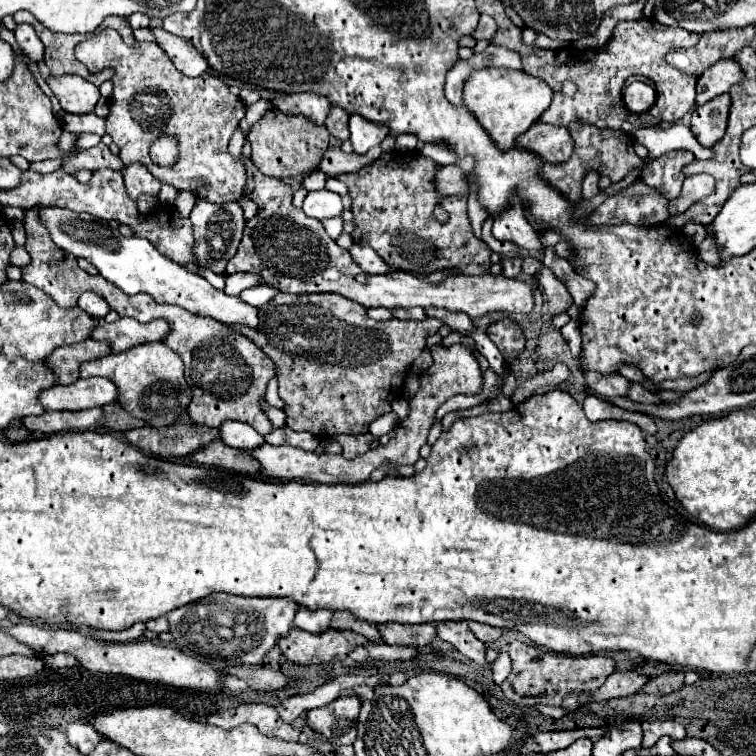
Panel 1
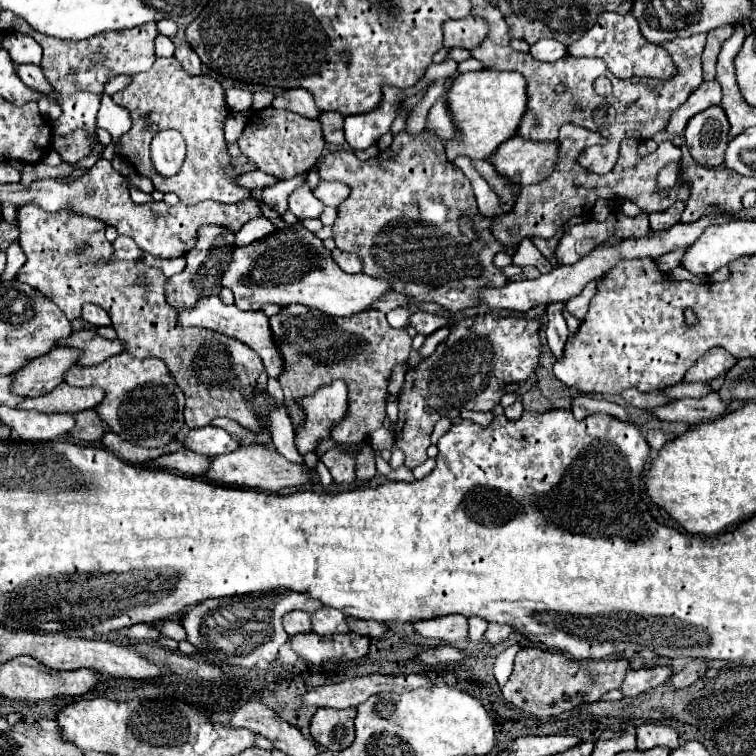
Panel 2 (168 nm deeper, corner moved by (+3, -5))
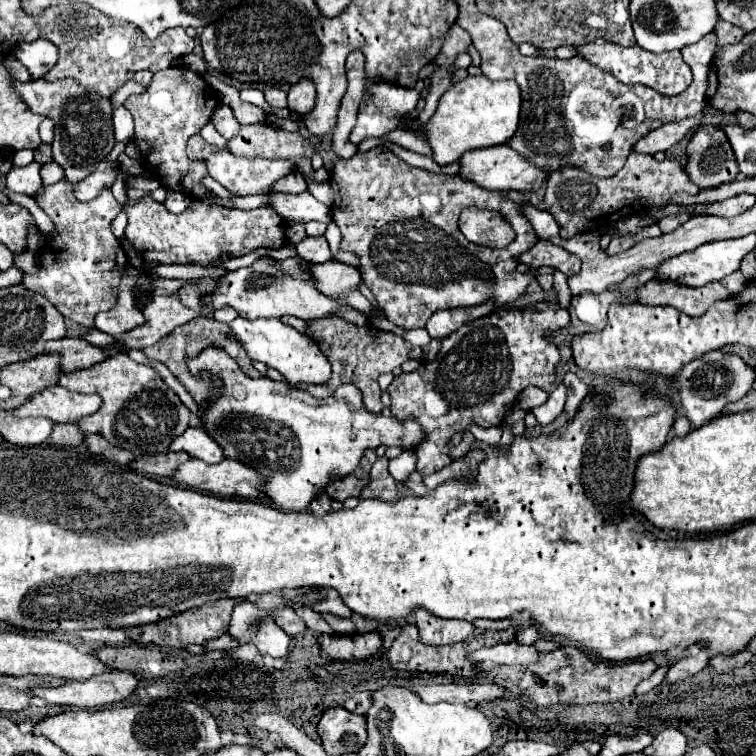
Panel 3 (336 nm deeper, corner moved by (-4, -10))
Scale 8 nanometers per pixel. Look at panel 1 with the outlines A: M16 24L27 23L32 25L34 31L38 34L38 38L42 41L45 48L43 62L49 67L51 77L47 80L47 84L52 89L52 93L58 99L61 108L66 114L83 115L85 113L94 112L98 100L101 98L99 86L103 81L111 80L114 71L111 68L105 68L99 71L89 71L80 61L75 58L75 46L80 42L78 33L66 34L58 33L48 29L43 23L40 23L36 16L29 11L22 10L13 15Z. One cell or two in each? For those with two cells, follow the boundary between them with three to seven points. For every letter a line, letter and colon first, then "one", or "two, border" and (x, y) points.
A: two, border (51, 76), (66, 73), (79, 74), (98, 86)

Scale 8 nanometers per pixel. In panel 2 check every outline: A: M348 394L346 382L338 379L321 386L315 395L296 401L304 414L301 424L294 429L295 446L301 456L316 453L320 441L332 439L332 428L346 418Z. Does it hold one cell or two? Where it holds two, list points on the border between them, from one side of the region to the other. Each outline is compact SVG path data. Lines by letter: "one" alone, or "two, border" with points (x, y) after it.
A: one

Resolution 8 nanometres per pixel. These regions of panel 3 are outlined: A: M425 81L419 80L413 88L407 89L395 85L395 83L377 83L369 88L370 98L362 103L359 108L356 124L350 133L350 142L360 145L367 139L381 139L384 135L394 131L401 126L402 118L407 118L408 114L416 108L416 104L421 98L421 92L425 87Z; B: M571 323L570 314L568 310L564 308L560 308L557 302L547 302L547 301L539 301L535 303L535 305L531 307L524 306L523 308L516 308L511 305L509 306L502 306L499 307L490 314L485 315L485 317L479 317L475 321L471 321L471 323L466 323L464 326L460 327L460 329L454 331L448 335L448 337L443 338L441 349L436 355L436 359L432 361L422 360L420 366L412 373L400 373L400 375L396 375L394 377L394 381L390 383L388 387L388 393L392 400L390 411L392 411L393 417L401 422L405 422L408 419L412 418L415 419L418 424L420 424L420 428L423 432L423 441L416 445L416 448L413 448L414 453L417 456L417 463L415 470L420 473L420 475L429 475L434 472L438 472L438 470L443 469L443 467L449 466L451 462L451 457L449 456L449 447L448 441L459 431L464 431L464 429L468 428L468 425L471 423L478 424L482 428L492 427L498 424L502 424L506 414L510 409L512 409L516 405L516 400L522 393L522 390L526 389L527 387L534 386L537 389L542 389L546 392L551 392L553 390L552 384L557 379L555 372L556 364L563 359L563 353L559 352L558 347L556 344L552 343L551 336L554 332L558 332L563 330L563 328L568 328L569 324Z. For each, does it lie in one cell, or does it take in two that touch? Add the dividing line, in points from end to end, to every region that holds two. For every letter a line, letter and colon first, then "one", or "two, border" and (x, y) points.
A: one
B: one

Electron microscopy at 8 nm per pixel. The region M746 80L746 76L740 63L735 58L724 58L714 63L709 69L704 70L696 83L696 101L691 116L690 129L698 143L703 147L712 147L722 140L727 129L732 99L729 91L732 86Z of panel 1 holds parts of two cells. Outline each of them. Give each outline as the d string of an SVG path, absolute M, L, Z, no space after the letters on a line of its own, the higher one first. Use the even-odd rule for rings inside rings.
M721 59L697 78L695 104L700 106L717 95L729 93L732 86L745 80L745 73L737 59Z
M726 93L693 108L690 129L700 145L709 148L722 140L731 106L732 99Z

